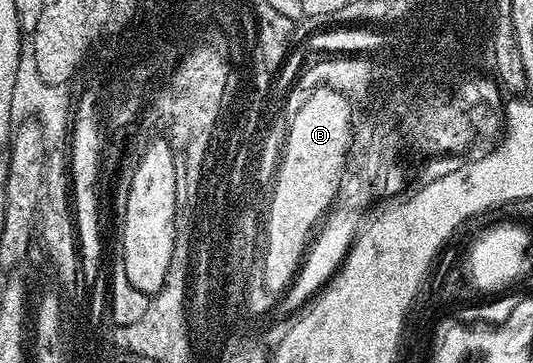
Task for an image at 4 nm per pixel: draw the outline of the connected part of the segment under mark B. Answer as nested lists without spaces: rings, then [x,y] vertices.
[[[320,88],[310,95],[295,117],[296,123],[290,123],[285,135],[289,153],[283,158],[282,183],[275,191],[276,209],[273,210],[273,221],[269,221],[268,234],[273,256],[286,255],[297,259],[297,252],[306,250],[303,245],[306,237],[330,212],[329,204],[336,202],[338,182],[347,169],[345,156],[349,153],[349,140],[353,137],[349,124],[355,121],[355,109],[339,90]]]

